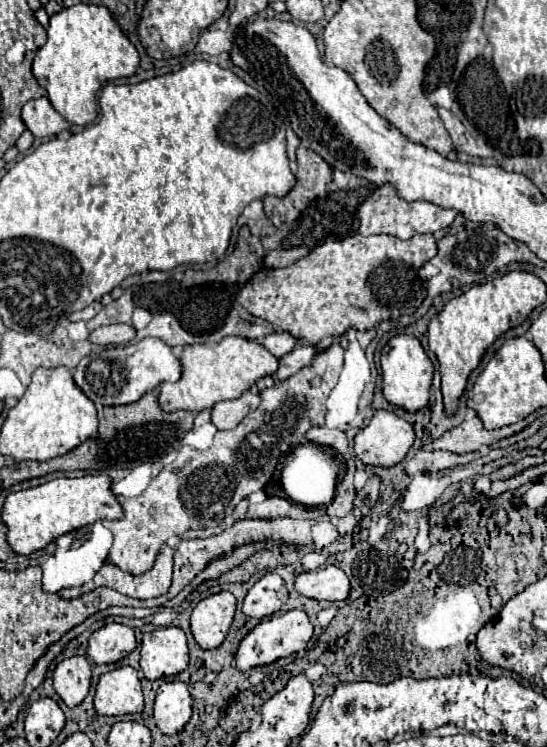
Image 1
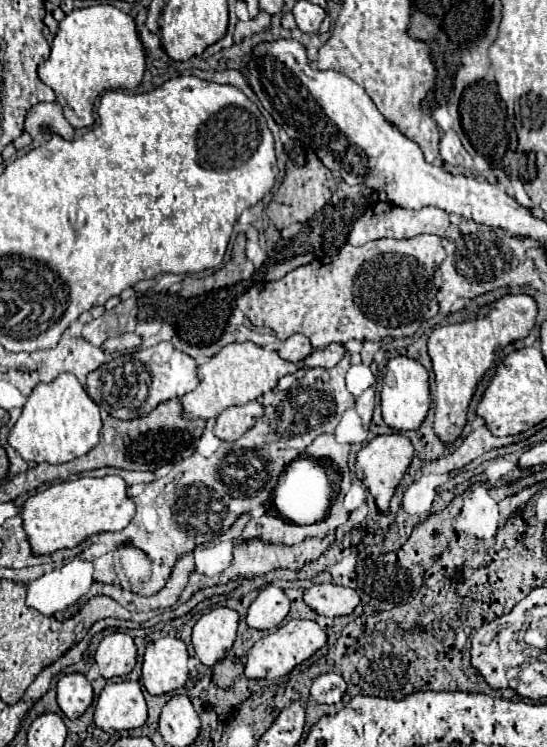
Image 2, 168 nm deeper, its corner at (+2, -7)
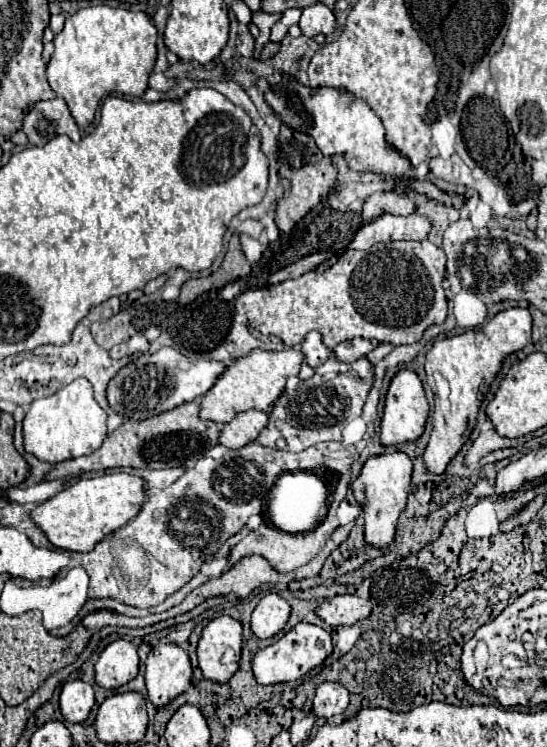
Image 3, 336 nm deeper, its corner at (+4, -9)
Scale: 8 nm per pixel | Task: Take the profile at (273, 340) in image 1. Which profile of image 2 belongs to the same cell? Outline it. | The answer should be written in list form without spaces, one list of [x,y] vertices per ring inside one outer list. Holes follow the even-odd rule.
[[[293,335],[293,337],[289,337],[289,339],[281,345],[281,349],[279,349],[277,353],[279,353],[285,361],[299,363],[299,361],[303,361],[311,351],[313,351],[313,347],[311,347],[311,343],[309,343],[309,339],[307,339],[305,335]]]

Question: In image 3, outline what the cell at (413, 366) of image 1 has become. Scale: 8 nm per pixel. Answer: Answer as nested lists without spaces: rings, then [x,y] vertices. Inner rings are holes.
[[[401,369],[391,379],[391,385],[389,385],[389,391],[387,391],[383,419],[381,419],[381,443],[385,447],[395,447],[395,445],[419,439],[423,435],[423,431],[425,431],[427,413],[429,413],[429,403],[427,403],[421,379],[417,377],[415,371]]]

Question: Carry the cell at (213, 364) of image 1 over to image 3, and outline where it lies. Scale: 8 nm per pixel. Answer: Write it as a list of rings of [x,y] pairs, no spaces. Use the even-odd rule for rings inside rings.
[[[297,347],[283,349],[283,351],[261,351],[255,349],[249,355],[233,361],[227,371],[217,379],[217,383],[201,397],[201,417],[205,421],[215,423],[229,423],[237,413],[259,409],[265,411],[277,403],[281,397],[285,383],[289,377],[299,375],[303,365],[303,353]]]

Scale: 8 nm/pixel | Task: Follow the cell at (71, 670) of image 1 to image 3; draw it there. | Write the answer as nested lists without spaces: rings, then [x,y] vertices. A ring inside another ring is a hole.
[[[85,681],[65,683],[61,689],[59,705],[61,705],[61,713],[63,713],[65,721],[69,721],[69,723],[85,721],[95,705],[93,687]]]

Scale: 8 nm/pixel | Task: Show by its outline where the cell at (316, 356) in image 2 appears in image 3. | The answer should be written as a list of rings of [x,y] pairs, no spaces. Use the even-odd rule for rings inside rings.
[[[353,339],[353,341],[343,341],[339,343],[333,353],[339,361],[345,361],[345,363],[351,363],[351,361],[357,361],[359,357],[365,357],[367,353],[371,353],[375,349],[375,345],[367,339]]]

